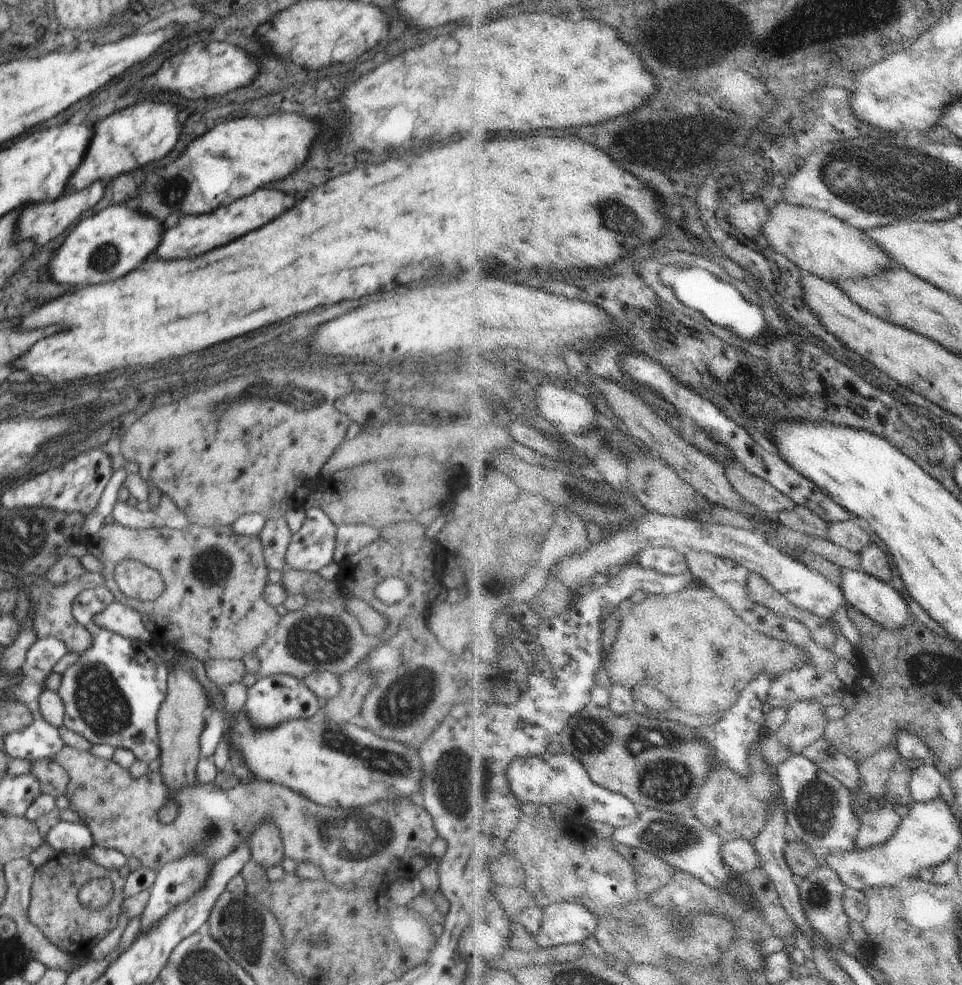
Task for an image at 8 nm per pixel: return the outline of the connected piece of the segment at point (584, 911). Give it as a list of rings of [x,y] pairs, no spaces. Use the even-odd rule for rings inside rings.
[[[561,902],[551,904],[545,908],[545,921],[542,932],[537,939],[543,947],[562,947],[569,944],[584,943],[590,936],[596,936],[601,919],[595,912],[592,912],[588,906],[573,903]]]

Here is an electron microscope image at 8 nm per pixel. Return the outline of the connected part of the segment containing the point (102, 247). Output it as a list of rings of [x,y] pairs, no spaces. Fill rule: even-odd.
[[[116,204],[107,206],[93,216],[80,220],[58,250],[51,257],[52,278],[60,284],[88,286],[116,280],[134,268],[138,268],[144,258],[156,252],[162,238],[162,223],[136,209],[136,206]]]

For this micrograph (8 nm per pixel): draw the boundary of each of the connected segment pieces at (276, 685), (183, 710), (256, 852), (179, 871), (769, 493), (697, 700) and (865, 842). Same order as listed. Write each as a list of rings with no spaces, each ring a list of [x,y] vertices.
[[[277,674],[267,677],[258,676],[255,684],[247,688],[247,700],[241,713],[253,721],[254,727],[270,729],[286,721],[310,719],[321,706],[321,700],[303,683],[302,679],[289,674]]]
[[[177,669],[169,673],[167,693],[157,714],[158,738],[161,745],[161,760],[157,769],[171,791],[196,782],[195,770],[200,760],[199,738],[207,721],[208,708],[208,696],[197,676]]]
[[[260,821],[249,838],[252,858],[264,869],[280,865],[284,857],[281,829],[272,821]]]
[[[191,853],[177,861],[165,864],[156,874],[154,884],[149,888],[150,898],[141,914],[141,928],[139,933],[149,931],[172,907],[186,902],[200,888],[207,879],[213,862],[203,855]]]
[[[726,468],[728,478],[734,488],[745,496],[748,503],[756,505],[766,515],[778,517],[784,511],[795,509],[799,504],[788,494],[784,494],[774,484],[750,471],[742,472],[738,468]]]
[[[710,586],[690,587],[672,596],[649,595],[622,620],[619,641],[612,654],[607,654],[604,666],[610,669],[615,685],[628,688],[646,684],[655,686],[670,698],[674,706],[694,714],[726,714],[760,676],[771,675],[773,680],[800,670],[810,664],[811,652],[797,644],[760,632],[734,610],[734,607],[718,595]]]
[[[870,799],[869,803],[865,804],[865,808],[867,812],[862,813],[863,827],[856,849],[867,849],[887,843],[893,836],[896,836],[904,820],[890,806],[885,808],[880,799]]]

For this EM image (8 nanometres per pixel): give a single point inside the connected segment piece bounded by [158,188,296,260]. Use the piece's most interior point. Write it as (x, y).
(195, 235)

